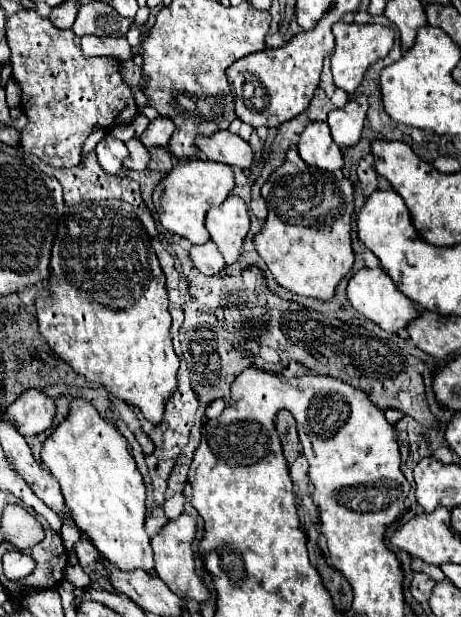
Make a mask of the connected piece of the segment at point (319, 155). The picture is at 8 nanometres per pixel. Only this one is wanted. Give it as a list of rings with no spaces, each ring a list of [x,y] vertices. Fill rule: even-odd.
[[[325,122],[309,124],[299,138],[297,150],[299,156],[305,160],[305,164],[313,168],[327,172],[335,172],[343,168],[343,154],[339,146],[331,140],[331,132]]]

